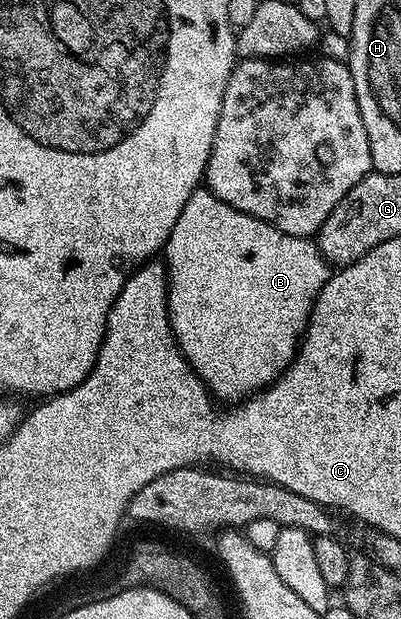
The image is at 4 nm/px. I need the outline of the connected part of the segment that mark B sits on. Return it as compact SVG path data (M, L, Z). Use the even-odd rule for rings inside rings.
M199 188L192 192L192 196L188 196L188 204L184 204L184 212L180 212L180 216L176 220L176 228L172 228L172 236L168 236L168 240L166 241L166 245L164 247L164 255L166 254L166 258L164 257L164 265L166 267L166 279L170 281L168 284L168 316L170 317L170 323L172 324L172 332L176 336L176 340L178 341L178 346L182 350L183 356L189 360L191 368L196 372L196 376L200 376L200 380L206 383L211 395L219 403L222 404L238 404L243 400L250 397L252 394L259 393L266 389L266 387L271 386L276 379L281 376L289 367L290 361L298 356L298 347L302 340L302 335L306 332L306 326L310 323L310 313L312 312L312 308L314 307L314 301L316 300L316 296L320 292L320 288L324 288L324 284L330 278L332 273L332 267L329 262L327 262L326 257L318 251L317 241L311 240L309 238L297 238L296 236L288 236L284 232L280 232L275 228L272 224L268 224L264 220L260 220L256 216L248 216L244 212L240 212L236 208L232 208L228 204L224 204L224 200L220 200L216 197L216 195L211 192L211 190L205 188Z

